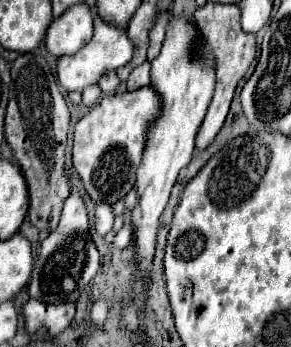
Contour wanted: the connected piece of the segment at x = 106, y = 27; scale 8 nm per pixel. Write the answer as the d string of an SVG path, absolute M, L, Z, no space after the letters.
M96 16L94 36L88 40L88 44L84 44L84 48L80 48L72 56L60 56L60 60L58 60L58 82L68 92L70 90L82 92L86 86L96 84L104 72L110 72L110 70L116 70L116 68L128 64L130 58L132 58L132 42L128 40L126 30L116 28L112 24L106 24L100 16Z

